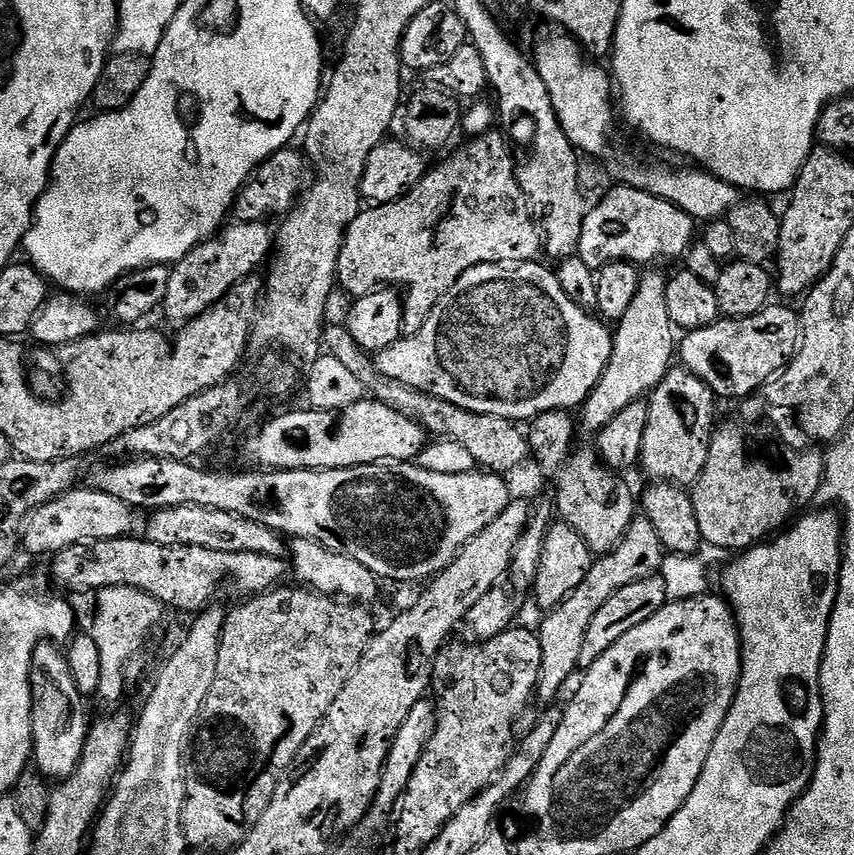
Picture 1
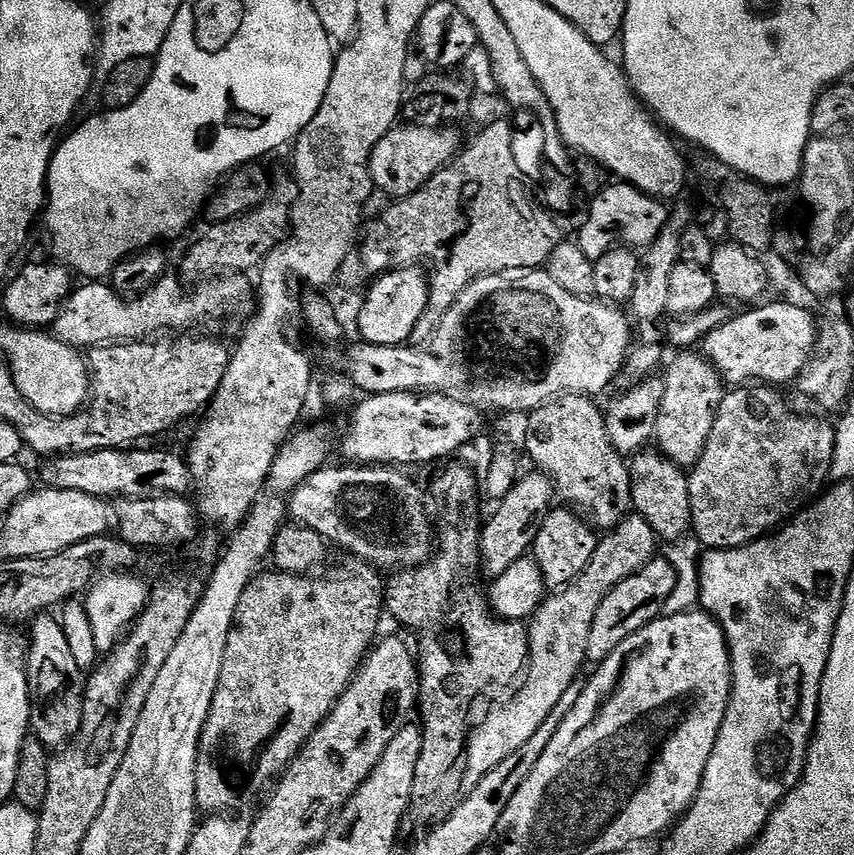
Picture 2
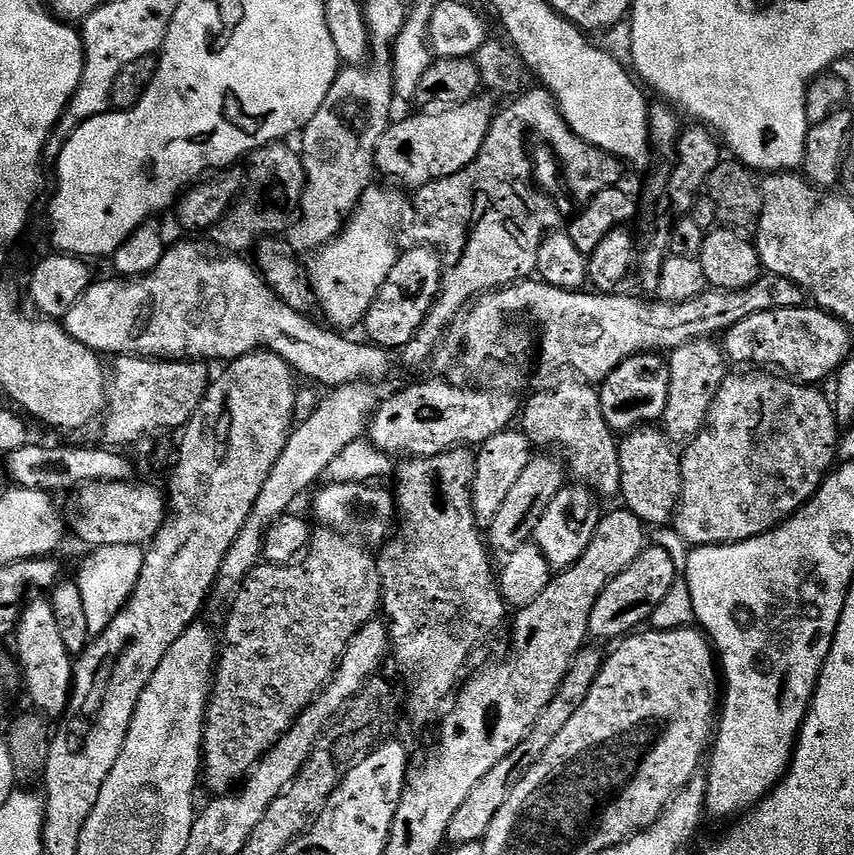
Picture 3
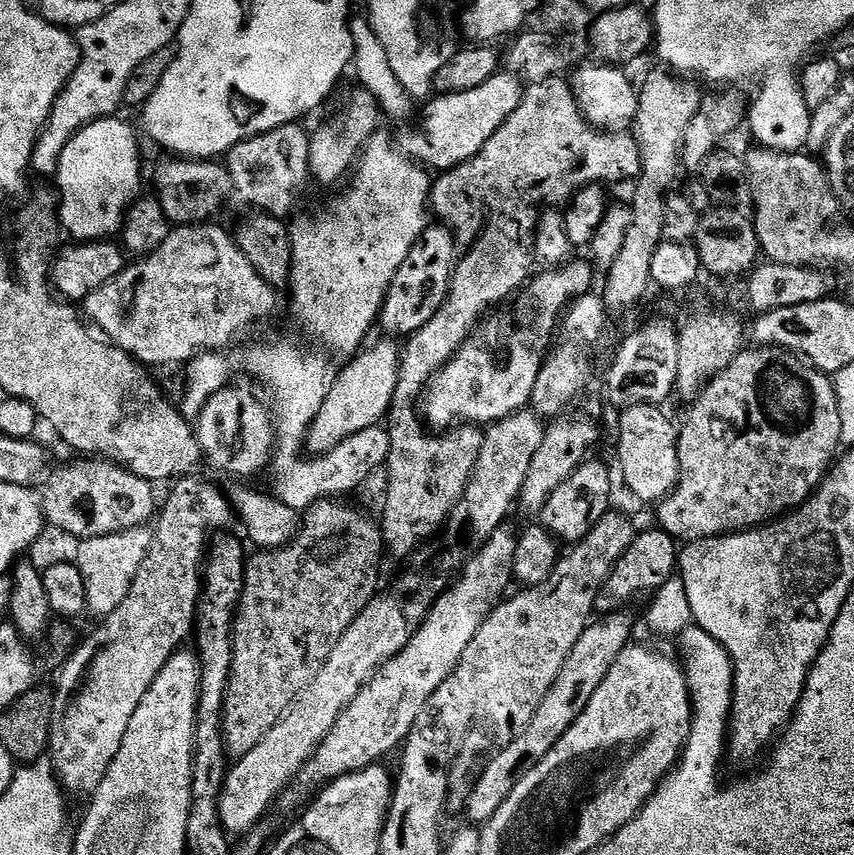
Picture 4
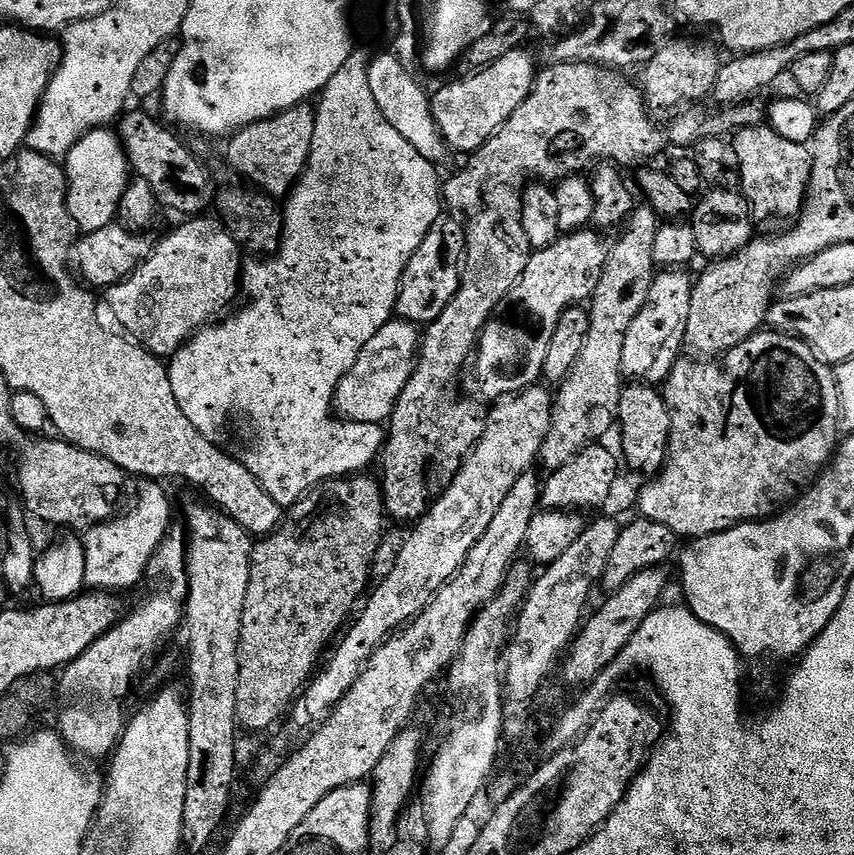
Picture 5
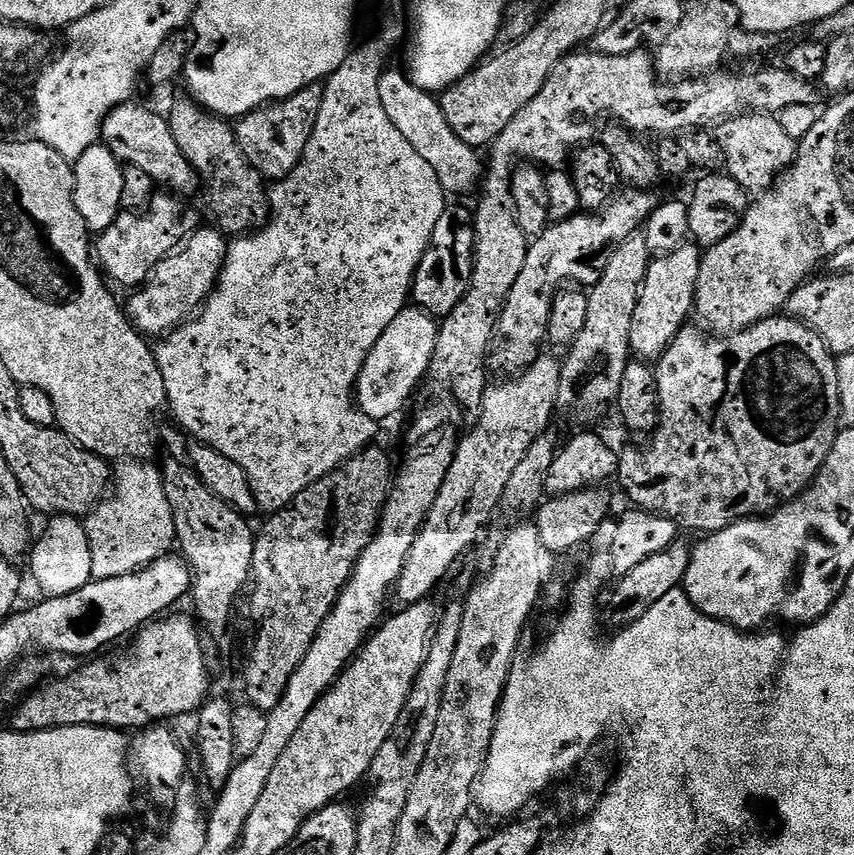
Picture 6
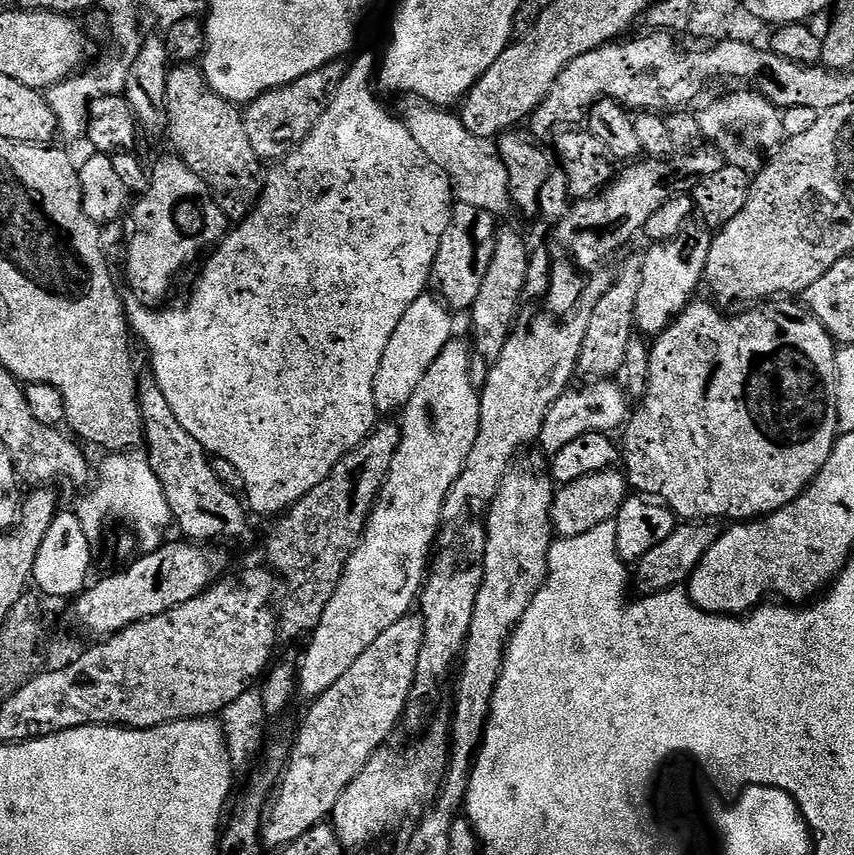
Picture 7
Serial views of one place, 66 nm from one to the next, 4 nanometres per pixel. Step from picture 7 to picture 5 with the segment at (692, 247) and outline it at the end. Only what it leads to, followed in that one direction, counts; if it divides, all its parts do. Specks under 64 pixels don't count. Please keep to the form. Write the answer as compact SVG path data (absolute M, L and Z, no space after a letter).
M660 270L652 278L650 294L646 298L646 306L638 310L638 318L630 322L630 330L626 330L626 343L622 345L622 370L629 381L663 385L668 375L674 370L676 361L681 359L686 345L686 322L690 322L690 298L692 297L693 277L688 277L684 270Z

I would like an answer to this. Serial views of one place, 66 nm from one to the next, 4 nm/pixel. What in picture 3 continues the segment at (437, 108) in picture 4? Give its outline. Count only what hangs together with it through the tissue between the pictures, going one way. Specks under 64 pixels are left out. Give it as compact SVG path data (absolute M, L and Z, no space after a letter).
M477 98L464 104L441 107L440 112L397 119L388 125L376 147L376 168L392 180L401 180L408 190L424 188L430 182L458 174L482 150L488 128L492 125L494 107L488 100Z

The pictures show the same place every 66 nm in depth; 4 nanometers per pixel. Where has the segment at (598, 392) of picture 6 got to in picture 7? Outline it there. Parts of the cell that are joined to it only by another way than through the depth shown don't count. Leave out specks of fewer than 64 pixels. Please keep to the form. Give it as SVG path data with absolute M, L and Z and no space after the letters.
M628 260L624 269L615 273L612 285L598 298L598 306L590 314L590 322L586 326L586 338L582 338L579 371L589 372L592 378L612 378L621 371L626 358L627 346L636 323L636 303L638 302L638 286L642 286L640 260Z

